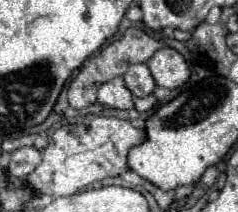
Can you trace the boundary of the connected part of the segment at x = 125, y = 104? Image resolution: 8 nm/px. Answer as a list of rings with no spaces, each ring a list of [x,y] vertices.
[[[115,77],[107,83],[101,83],[97,89],[97,101],[101,105],[113,107],[113,109],[131,109],[133,107],[133,97],[125,89],[121,77]]]

